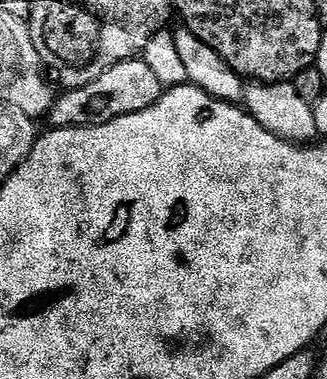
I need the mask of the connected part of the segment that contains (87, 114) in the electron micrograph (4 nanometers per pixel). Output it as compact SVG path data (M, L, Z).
M142 58L117 62L113 70L105 70L101 78L93 78L80 88L64 91L63 97L51 105L49 122L51 128L92 128L113 122L122 116L149 110L163 97L165 87Z

